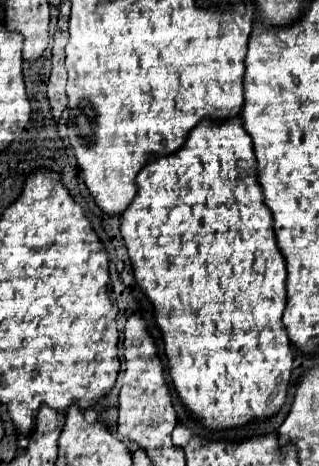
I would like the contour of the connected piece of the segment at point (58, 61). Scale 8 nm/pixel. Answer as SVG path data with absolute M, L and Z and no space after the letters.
M55 32L52 49L52 75L48 81L48 101L52 107L54 123L60 121L62 111L66 109L66 69L64 66L66 41L68 41L66 33Z

